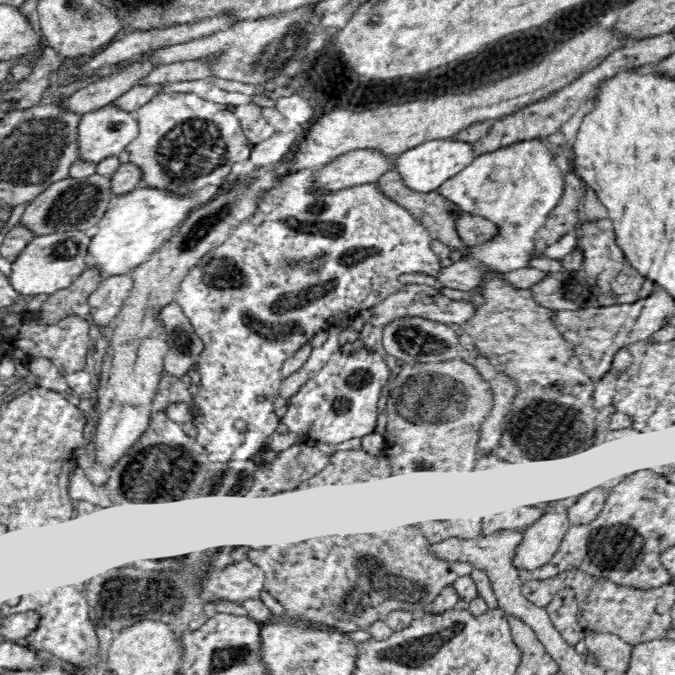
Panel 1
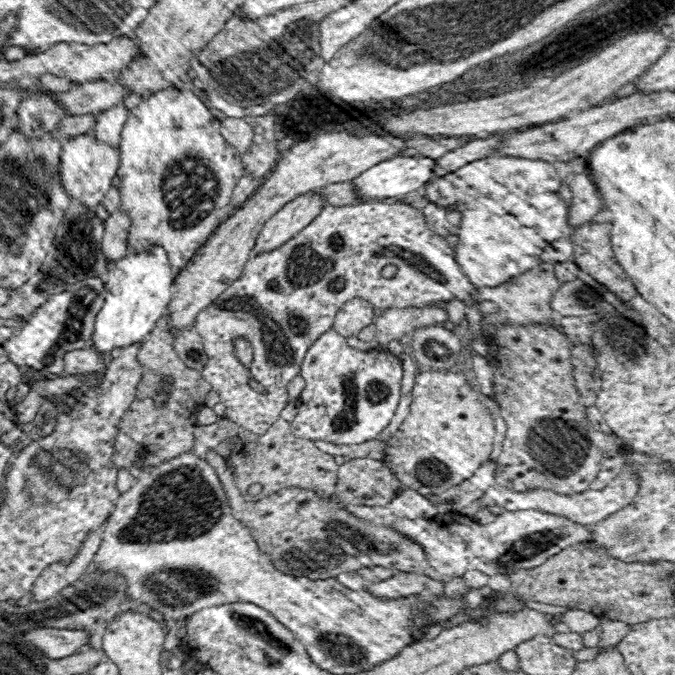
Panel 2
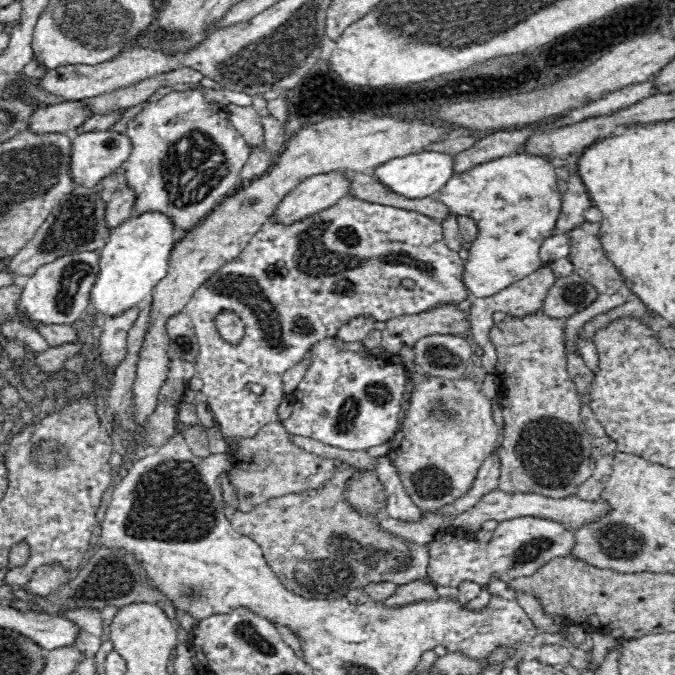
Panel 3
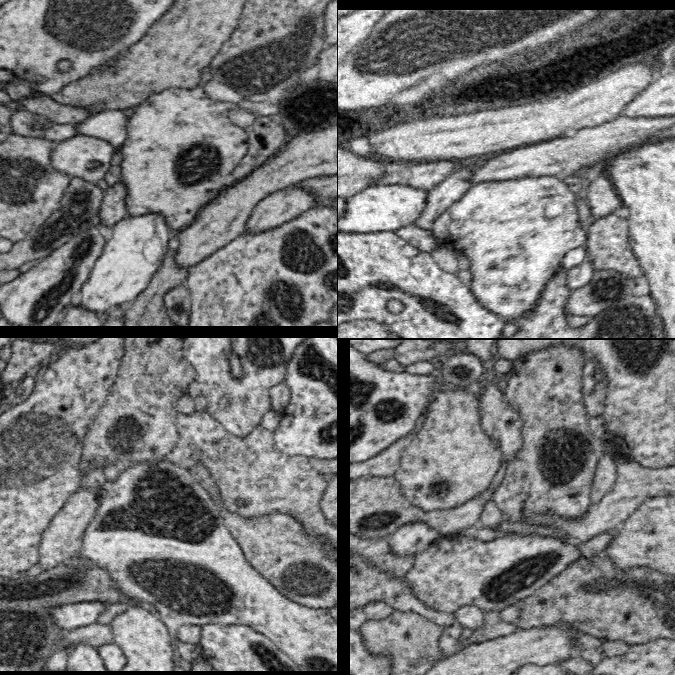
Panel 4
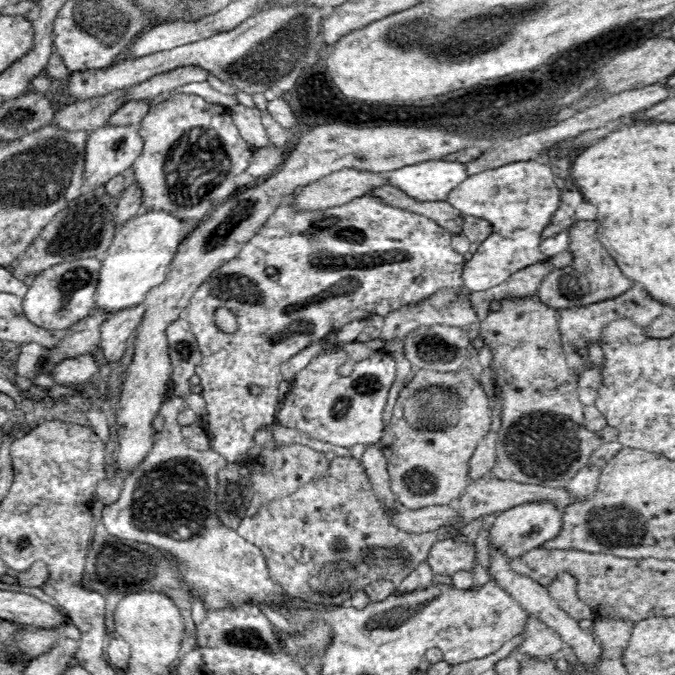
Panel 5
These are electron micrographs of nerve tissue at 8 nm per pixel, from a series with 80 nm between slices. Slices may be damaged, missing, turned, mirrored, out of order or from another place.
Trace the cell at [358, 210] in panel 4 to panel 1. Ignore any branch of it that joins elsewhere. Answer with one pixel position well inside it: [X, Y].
[426, 167]

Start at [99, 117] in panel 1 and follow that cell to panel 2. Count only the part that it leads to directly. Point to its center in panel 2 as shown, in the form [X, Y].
[86, 170]

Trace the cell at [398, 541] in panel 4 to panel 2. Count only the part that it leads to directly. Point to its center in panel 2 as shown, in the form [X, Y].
[410, 504]

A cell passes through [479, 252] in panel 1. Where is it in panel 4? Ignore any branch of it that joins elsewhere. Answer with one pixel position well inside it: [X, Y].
[520, 223]

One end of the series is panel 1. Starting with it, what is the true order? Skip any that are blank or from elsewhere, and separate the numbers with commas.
1, 5, 3, 2, 4

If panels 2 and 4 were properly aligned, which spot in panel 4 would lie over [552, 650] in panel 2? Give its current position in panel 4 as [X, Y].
[547, 674]

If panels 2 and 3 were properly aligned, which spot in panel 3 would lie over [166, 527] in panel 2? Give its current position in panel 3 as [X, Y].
[167, 527]

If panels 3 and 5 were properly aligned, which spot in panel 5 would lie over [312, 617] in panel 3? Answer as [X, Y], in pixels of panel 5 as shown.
[320, 625]

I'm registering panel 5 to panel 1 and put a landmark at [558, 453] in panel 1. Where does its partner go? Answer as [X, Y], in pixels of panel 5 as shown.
[553, 466]

